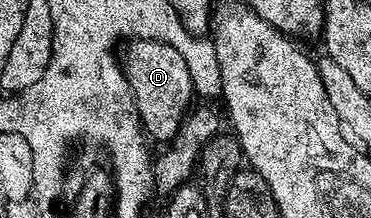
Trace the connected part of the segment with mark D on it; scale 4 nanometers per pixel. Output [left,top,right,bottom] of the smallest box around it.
[121,40,197,143]

